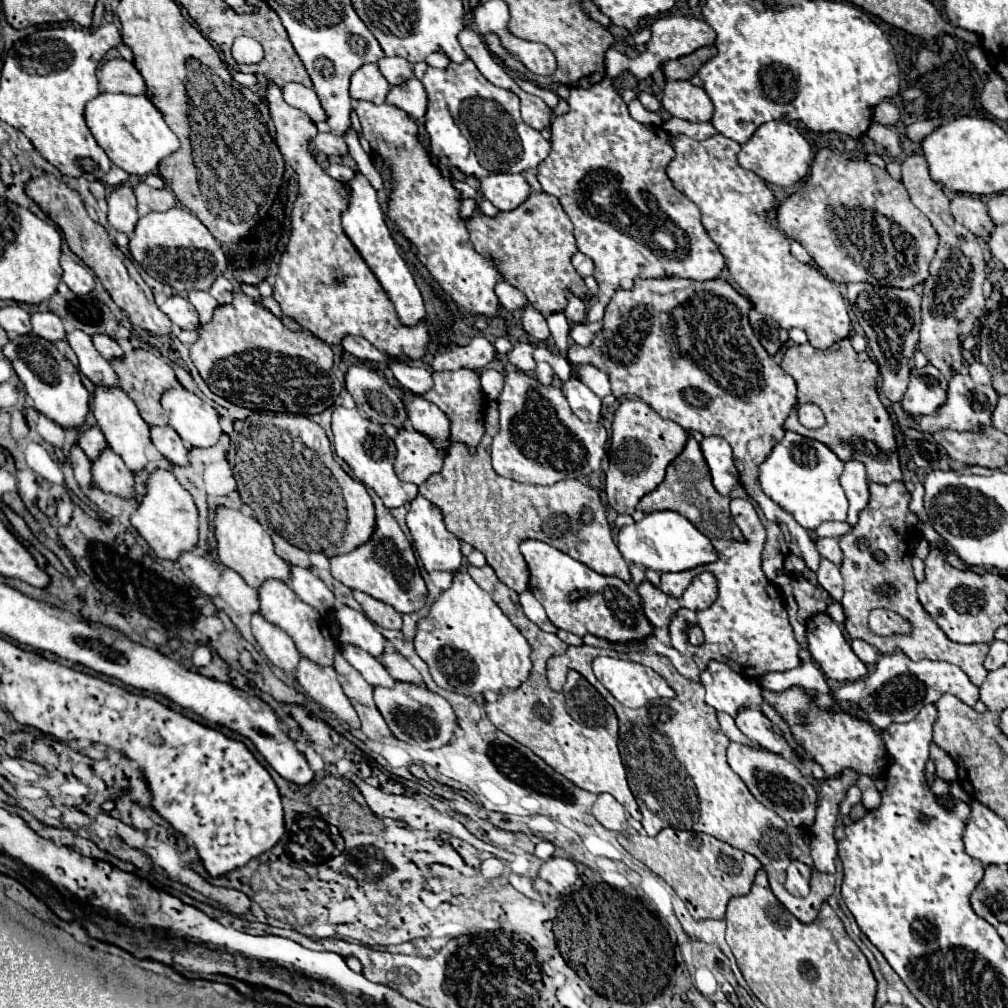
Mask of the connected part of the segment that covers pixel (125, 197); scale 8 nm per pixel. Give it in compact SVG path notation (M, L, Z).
M123 184L123 186L117 186L111 196L109 196L109 222L111 226L117 230L117 232L125 232L125 234L131 234L137 220L139 220L139 214L137 214L137 198L135 198L135 192L131 186Z

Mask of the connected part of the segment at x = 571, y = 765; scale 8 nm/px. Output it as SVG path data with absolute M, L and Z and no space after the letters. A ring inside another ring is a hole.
M469 566L471 578L493 596L493 600L499 604L503 614L521 630L521 634L531 644L531 662L533 670L527 682L523 682L515 690L515 698L501 698L493 704L485 704L489 720L505 734L509 734L519 744L527 746L531 752L535 752L541 760L545 760L555 772L565 776L569 782L573 782L577 788L583 788L593 794L609 792L617 798L617 802L623 804L623 808L635 818L641 820L639 806L629 790L625 766L619 756L619 720L615 710L605 702L605 698L579 674L579 682L567 682L565 694L553 692L547 684L547 660L555 654L565 654L569 648L563 640L557 638L557 634L543 632L537 624L533 624L519 604L517 592L507 588L491 570L491 566Z

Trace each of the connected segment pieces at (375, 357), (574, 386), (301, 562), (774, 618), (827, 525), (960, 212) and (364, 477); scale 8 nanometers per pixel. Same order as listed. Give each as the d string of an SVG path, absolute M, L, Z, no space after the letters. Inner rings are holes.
M345 336L341 344L349 354L353 354L361 360L373 360L373 362L389 362L391 360L389 356L381 354L375 346L371 346L365 338L359 338L359 336Z
M569 376L563 386L561 386L563 394L569 400L571 410L581 418L581 420L599 420L601 416L601 398L589 388L585 386L579 378Z
M273 532L271 536L273 536L273 542L275 542L275 552L277 552L283 560L291 562L293 566L311 568L311 560L309 560L309 554L307 554L307 552L303 552L303 550L299 550L299 548L291 546L291 544L285 542L277 532Z
M735 498L731 502L731 514L735 524L743 532L743 540L713 540L713 546L719 552L717 562L675 574L661 574L659 588L673 598L681 598L695 576L699 576L701 572L711 572L717 578L719 588L715 602L701 612L679 608L669 624L671 646L677 648L687 658L693 658L701 670L707 668L707 662L717 660L731 666L731 670L743 674L745 678L759 680L769 672L785 672L801 666L799 658L801 644L797 642L793 628L789 624L781 592L773 586L773 582L763 574L761 568L761 552L765 544L765 526L761 518L757 516L753 504L741 498ZM687 622L699 624L703 628L705 642L701 646L691 646L687 642L685 634Z
M823 522L821 526L817 526L811 532L811 538L813 538L813 542L817 542L819 538L825 538L825 536L837 536L837 538L841 538L849 530L851 530L851 526L847 522Z
M955 194L951 198L951 214L953 218L969 228L975 236L989 240L989 234L993 232L993 222L987 214L987 206L971 194Z
M337 406L333 410L331 428L333 428L333 436L335 436L333 444L335 444L337 456L343 458L351 466L355 478L359 478L367 488L375 490L375 494L383 500L383 504L387 508L399 508L417 496L415 484L405 484L397 478L397 474L393 470L397 448L395 448L393 440L389 436L385 436L381 424L371 422L369 418L361 416L357 408L347 410L343 406Z

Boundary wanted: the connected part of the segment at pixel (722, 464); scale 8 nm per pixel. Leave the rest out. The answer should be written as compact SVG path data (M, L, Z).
M711 436L701 442L701 450L703 450L703 456L709 464L715 490L719 494L727 496L739 484L739 472L733 462L731 446L723 438Z

